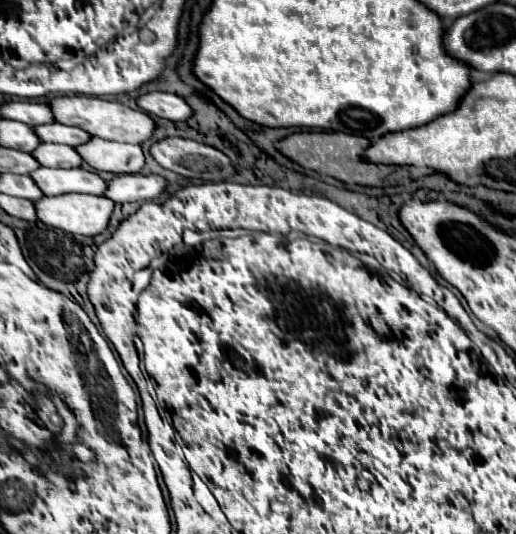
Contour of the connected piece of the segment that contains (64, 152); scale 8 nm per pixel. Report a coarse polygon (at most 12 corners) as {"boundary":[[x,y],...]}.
{"boundary":[[42,143],[32,153],[42,167],[80,167],[74,147]]}

